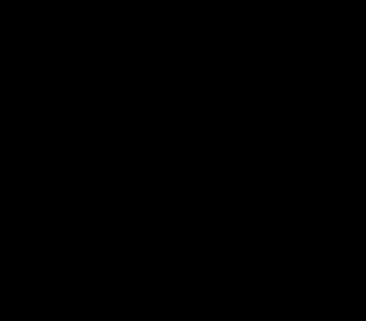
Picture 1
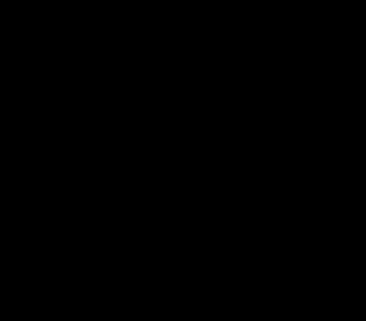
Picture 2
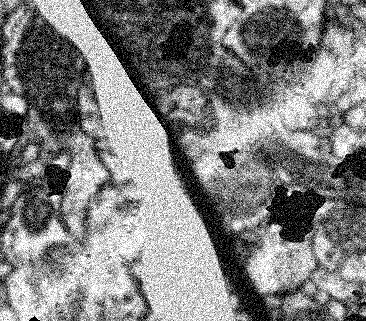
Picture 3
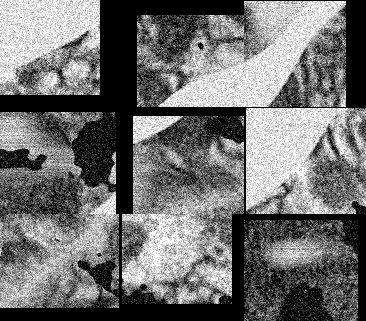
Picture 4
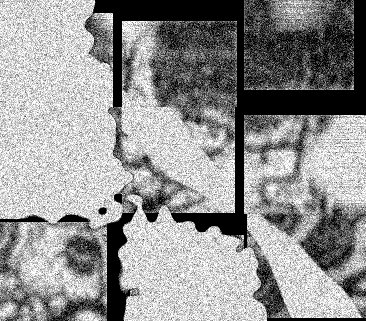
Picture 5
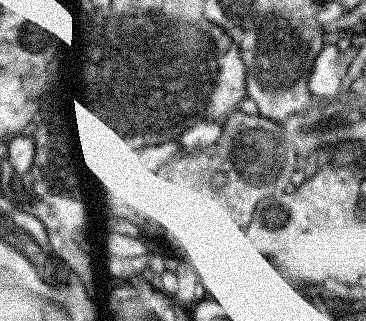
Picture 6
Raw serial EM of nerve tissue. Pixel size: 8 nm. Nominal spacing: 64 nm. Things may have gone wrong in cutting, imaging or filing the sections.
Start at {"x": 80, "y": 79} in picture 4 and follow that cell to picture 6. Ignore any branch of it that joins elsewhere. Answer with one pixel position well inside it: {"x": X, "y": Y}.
{"x": 199, "y": 137}

